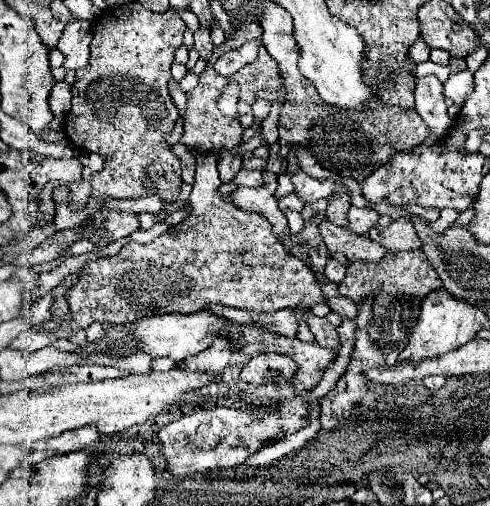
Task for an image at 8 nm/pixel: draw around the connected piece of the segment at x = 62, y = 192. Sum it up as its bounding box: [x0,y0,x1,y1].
[52,184,72,208]

